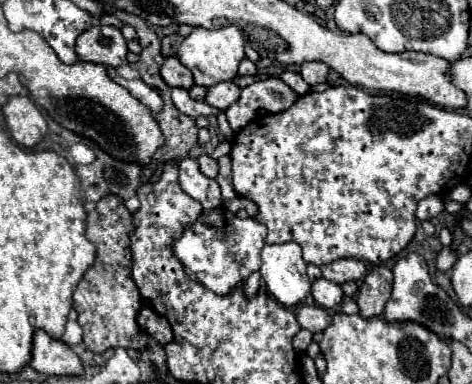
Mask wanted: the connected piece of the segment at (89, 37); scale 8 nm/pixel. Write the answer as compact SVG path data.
M93 25L77 37L75 51L81 61L119 67L127 63L127 41L117 27Z

